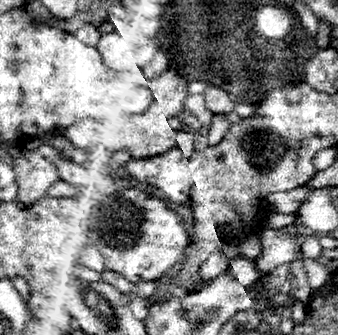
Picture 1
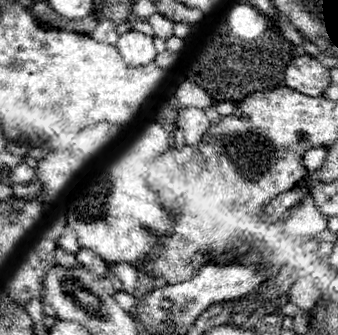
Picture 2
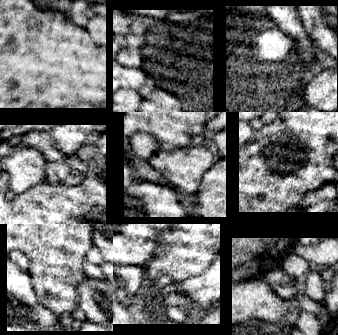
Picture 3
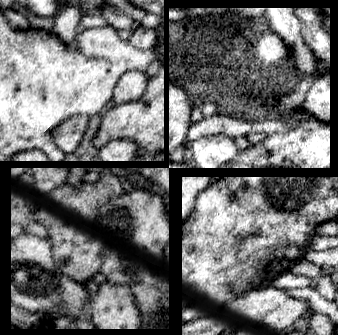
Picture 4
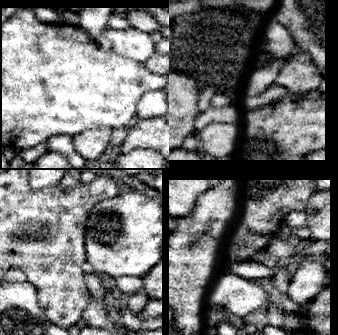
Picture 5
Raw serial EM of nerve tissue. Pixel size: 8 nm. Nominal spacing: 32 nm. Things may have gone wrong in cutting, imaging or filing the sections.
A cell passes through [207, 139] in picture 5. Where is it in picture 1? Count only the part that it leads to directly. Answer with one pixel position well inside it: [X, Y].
[220, 125]

